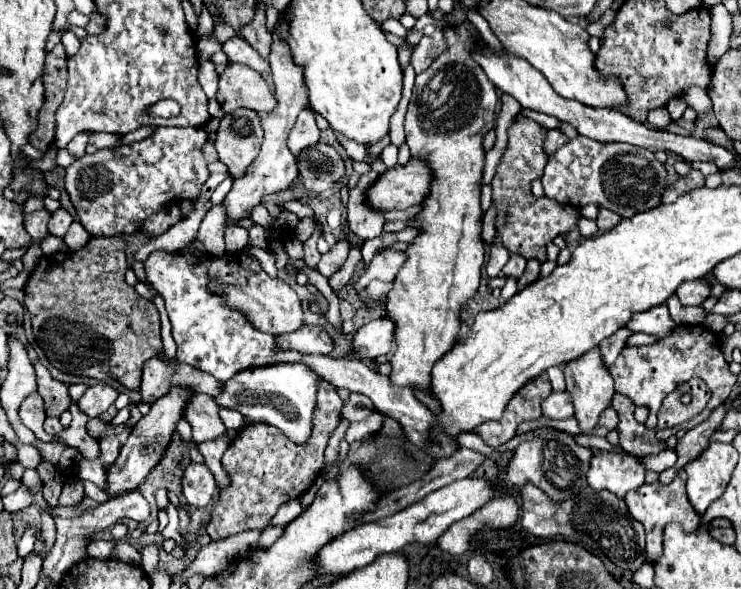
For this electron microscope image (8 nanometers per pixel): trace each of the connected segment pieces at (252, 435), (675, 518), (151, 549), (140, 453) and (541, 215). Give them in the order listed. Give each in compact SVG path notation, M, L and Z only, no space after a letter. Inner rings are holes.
M321 380L317 384L313 428L305 444L293 444L279 428L261 422L247 424L239 430L237 438L231 440L221 458L223 470L229 474L231 484L219 492L219 502L211 510L211 518L207 522L207 534L211 540L223 540L245 530L267 528L283 502L295 500L305 490L309 490L323 466L323 452L329 436L339 424L341 406L343 400L339 398L337 390Z
M679 470L675 480L671 484L661 484L661 482L653 482L653 484L643 484L637 490L627 492L627 496L623 498L631 516L635 520L639 520L645 526L645 534L647 534L647 560L655 562L661 554L661 542L663 542L663 528L669 522L679 522L683 524L683 528L687 528L687 532L695 532L701 524L701 516L691 508L691 502L687 500L687 492L685 492L685 480L687 474L685 470Z
M145 546L141 556L143 556L143 570L145 572L157 570L157 562L159 562L159 548L157 546Z
M171 388L163 398L159 398L151 410L133 426L127 442L123 444L121 452L119 452L119 458L111 464L111 468L107 470L107 488L105 488L105 494L109 498L115 498L115 496L121 496L125 492L131 492L135 490L145 478L147 474L157 466L157 462L163 458L165 454L165 448L171 440L171 434L175 432L175 426L177 422L181 420L183 416L183 400L187 400L193 392L189 390L183 390L183 388Z
M517 116L509 128L509 144L497 166L495 178L491 182L493 188L493 206L495 206L495 230L501 244L509 250L509 254L519 254L525 260L539 260L541 264L547 260L545 246L559 234L573 230L579 220L579 210L569 204L563 206L549 198L535 198L531 194L531 182L543 176L543 168L547 164L547 154L543 152L543 140L547 130L537 122Z

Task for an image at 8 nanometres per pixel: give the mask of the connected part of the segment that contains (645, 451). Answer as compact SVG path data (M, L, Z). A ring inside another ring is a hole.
M615 394L611 406L619 414L619 426L617 426L619 446L625 452L629 452L633 456L639 456L639 458L645 458L645 456L651 456L651 454L659 454L667 448L665 442L659 442L655 438L655 434L651 434L651 430L647 430L643 424L639 424L633 418L635 406L625 396Z

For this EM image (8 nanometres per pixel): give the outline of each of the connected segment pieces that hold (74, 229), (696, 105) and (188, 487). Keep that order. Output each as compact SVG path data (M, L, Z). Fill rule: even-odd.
M73 221L71 224L71 228L69 228L69 232L63 236L63 242L65 242L65 246L69 248L69 250L81 250L85 244L87 244L87 240L89 240L89 234L83 230L83 226L79 224L79 221Z
M689 86L685 92L683 92L683 98L689 106L693 106L693 110L697 114L705 114L711 110L711 100L707 96L707 90L705 88L699 88L699 86Z
M189 464L183 472L181 488L183 488L183 496L191 506L203 508L209 506L209 502L213 500L217 484L211 470L205 464Z

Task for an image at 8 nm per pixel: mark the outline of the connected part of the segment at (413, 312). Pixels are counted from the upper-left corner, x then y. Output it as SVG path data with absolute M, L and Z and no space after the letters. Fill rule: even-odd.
M445 32L447 50L417 76L413 98L409 102L409 110L405 114L405 134L409 150L415 156L427 160L433 170L431 192L423 202L423 210L407 220L407 226L415 226L421 234L407 248L407 262L399 270L393 290L387 294L387 316L395 322L395 342L397 352L391 358L391 382L397 386L417 386L429 392L431 386L431 368L433 364L455 344L459 332L459 314L467 300L471 300L479 288L481 266L485 260L485 244L481 240L481 174L483 174L483 136L493 128L495 120L495 104L497 94L495 86L487 80L483 68L467 56L467 36L459 36L459 32Z

